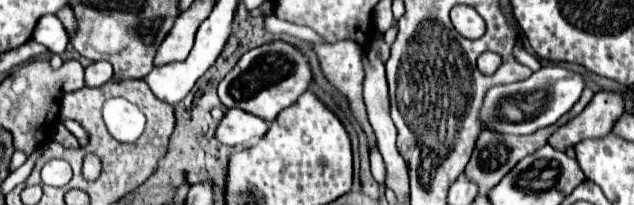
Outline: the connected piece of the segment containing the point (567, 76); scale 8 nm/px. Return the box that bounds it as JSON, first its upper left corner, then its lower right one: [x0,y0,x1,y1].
[480,65,584,135]

